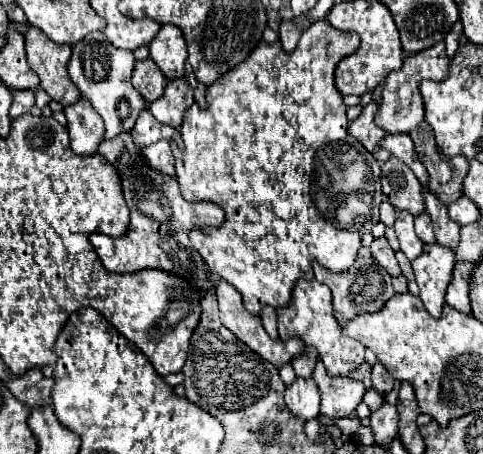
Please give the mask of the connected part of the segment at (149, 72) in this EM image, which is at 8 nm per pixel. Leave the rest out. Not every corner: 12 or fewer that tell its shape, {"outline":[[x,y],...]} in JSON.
{"outline":[[149,57],[135,61],[131,83],[151,103],[167,77]]}

